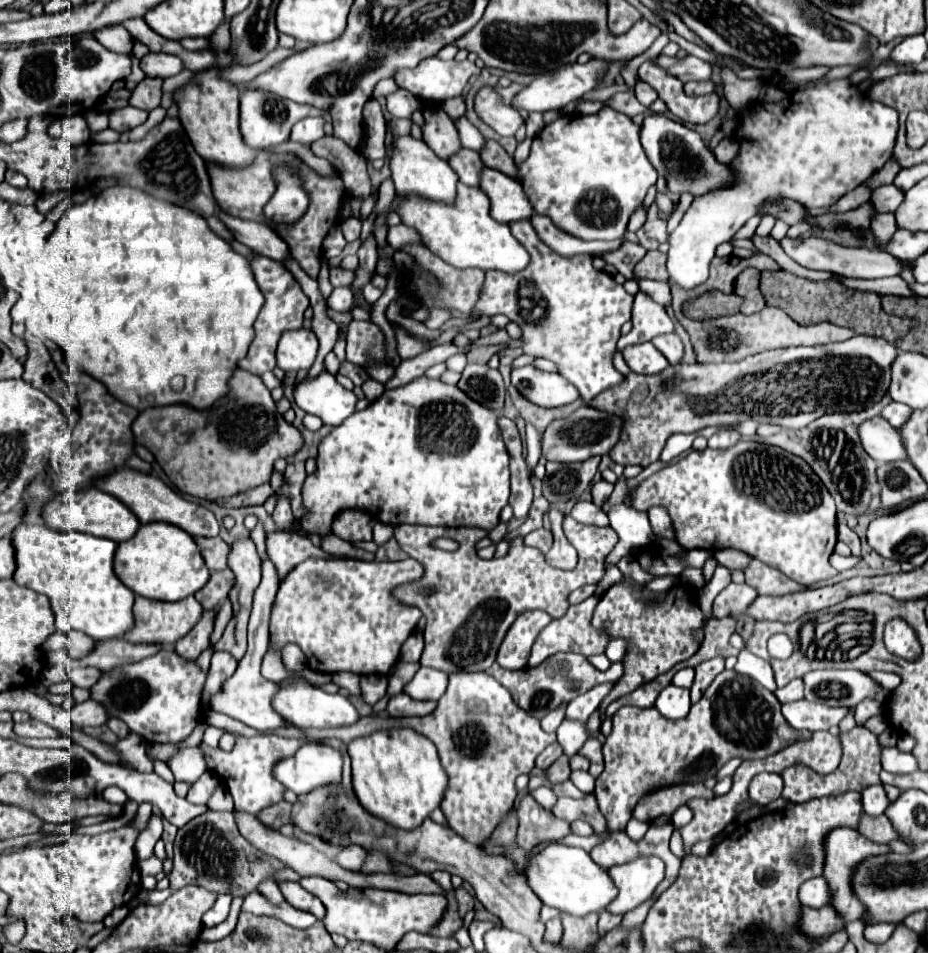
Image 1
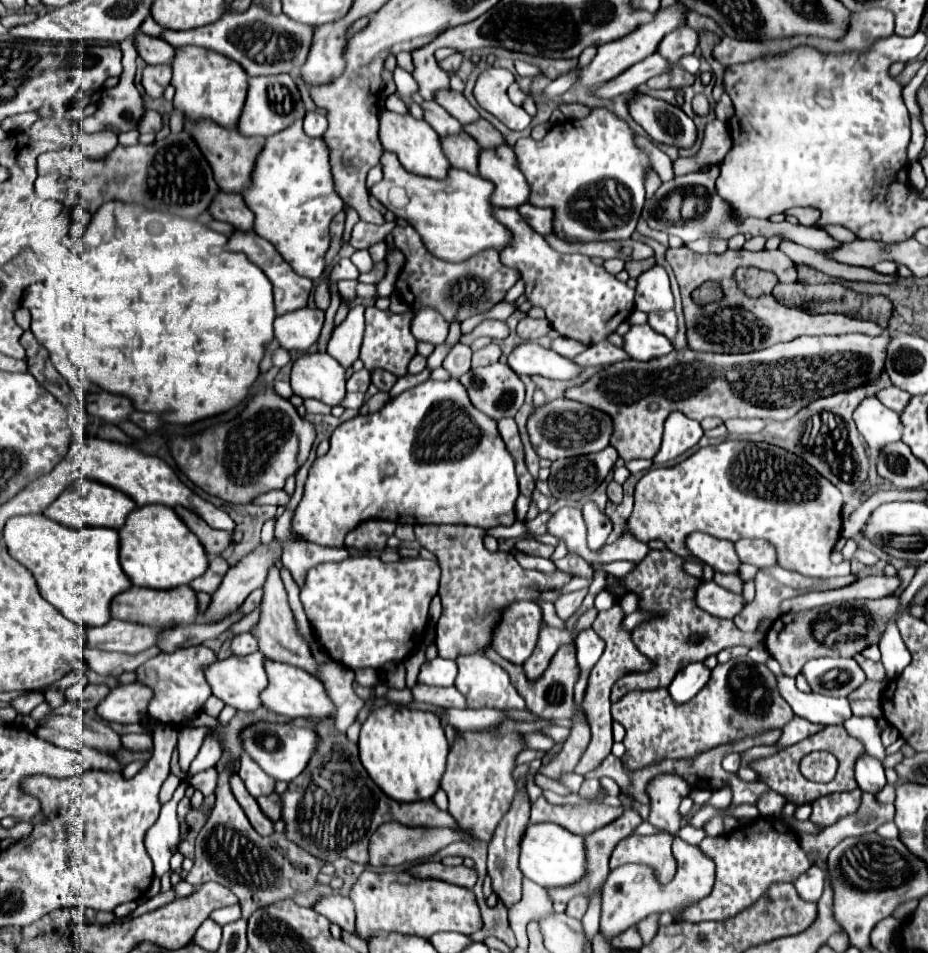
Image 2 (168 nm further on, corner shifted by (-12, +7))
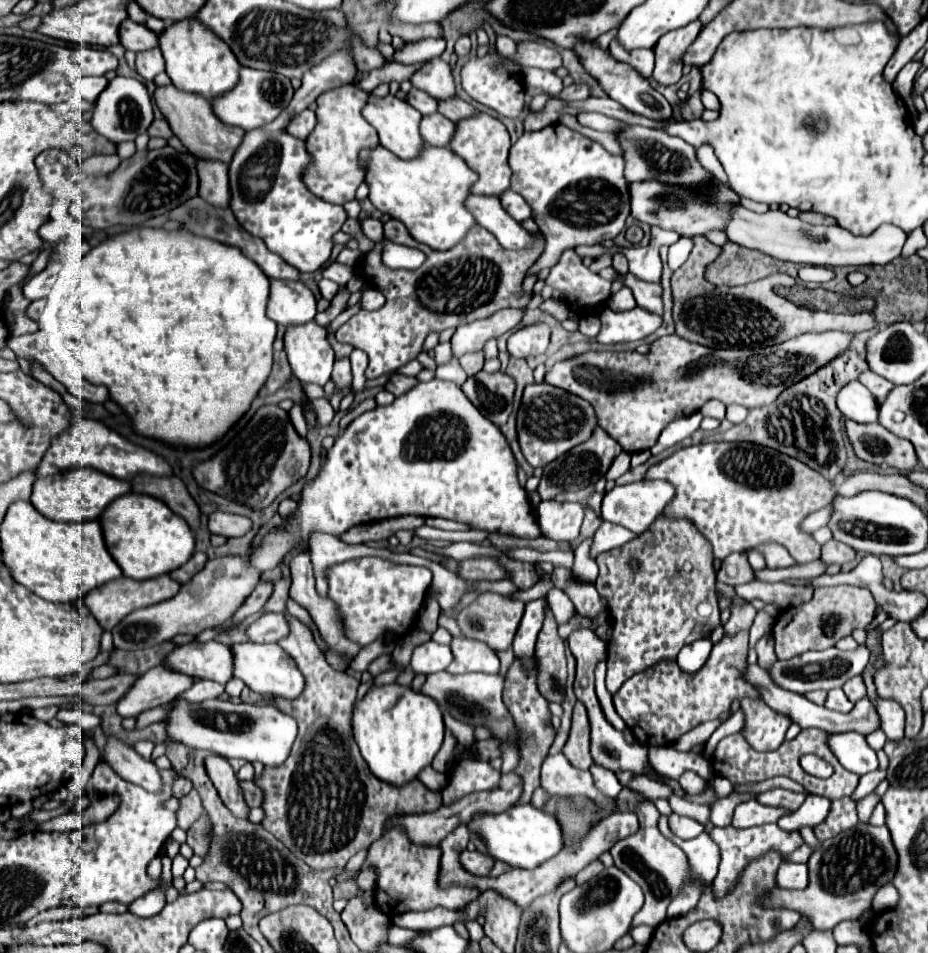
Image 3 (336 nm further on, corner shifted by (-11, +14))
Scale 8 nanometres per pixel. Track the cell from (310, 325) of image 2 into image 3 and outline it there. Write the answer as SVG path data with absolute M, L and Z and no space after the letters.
M270 280L270 296L266 314L276 324L304 324L316 316L316 298L314 294L298 280Z

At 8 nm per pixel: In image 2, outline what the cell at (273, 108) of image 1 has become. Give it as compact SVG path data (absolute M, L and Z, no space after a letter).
M281 73L281 75L267 75L267 77L251 77L249 79L249 93L247 93L247 101L241 113L241 123L237 127L237 131L241 135L253 137L253 135L275 135L283 129L287 129L289 125L293 125L297 119L303 119L307 113L301 93L295 85L295 81L291 79L291 75Z

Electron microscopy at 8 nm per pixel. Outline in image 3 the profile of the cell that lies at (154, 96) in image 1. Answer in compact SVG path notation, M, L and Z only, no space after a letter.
M150 48L144 52L136 54L136 72L146 78L146 80L154 80L156 74L164 72L164 58L160 48Z

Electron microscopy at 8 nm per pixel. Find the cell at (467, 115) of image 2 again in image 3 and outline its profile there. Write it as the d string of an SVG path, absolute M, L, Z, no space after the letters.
M432 58L424 62L422 68L410 76L410 84L428 92L436 100L454 96L454 80L450 74L450 66L442 58Z

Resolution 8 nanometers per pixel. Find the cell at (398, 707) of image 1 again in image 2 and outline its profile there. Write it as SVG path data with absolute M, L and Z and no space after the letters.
M417 683L413 689L413 701L423 701L431 703L437 707L457 707L465 709L465 697L455 689L455 687L429 687Z

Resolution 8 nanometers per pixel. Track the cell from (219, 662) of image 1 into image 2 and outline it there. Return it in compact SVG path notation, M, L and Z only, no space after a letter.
M241 633L241 635L233 637L231 651L233 651L233 655L255 653L257 651L257 639L253 639L253 635L249 635L249 633Z

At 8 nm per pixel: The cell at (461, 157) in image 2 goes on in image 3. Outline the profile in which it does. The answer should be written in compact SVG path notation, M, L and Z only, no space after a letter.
M440 112L428 114L420 122L420 136L424 144L432 146L448 146L448 140L452 140L454 122L446 116L440 116Z

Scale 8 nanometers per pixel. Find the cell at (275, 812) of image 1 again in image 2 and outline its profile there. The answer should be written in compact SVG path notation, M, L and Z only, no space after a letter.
M277 793L265 795L265 797L257 799L257 803L259 803L261 811L263 811L269 819L273 819L273 821L279 821L279 819L281 819L281 815L283 815L283 811L281 811L281 795L277 795Z

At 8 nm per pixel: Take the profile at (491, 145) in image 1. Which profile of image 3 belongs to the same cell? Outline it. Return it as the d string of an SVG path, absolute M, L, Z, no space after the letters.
M452 96L448 100L438 100L438 110L440 110L440 114L444 114L452 122L468 118L468 116L472 116L476 112L474 106L470 106L468 102L460 100L458 96Z

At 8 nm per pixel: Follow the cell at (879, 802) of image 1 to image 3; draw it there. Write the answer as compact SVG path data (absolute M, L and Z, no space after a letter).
M858 732L828 734L828 748L846 770L858 776L864 776L878 768L876 752L866 744L866 738Z

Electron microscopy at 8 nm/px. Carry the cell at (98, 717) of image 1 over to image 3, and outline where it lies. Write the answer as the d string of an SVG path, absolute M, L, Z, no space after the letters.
M156 666L136 680L132 690L116 704L116 710L122 718L134 718L142 710L172 702L176 696L180 696L180 692L192 688L192 684L192 676L170 672L164 666Z

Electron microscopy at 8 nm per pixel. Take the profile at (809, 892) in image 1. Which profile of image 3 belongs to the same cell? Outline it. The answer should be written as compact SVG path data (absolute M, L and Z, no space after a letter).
M782 862L776 874L776 884L788 890L802 890L808 886L808 866Z

